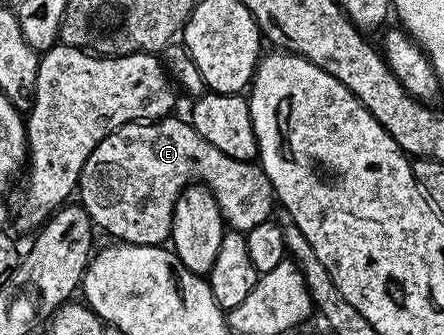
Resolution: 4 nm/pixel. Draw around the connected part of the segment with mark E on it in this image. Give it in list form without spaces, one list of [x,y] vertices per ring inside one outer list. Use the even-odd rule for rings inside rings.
[[[165,117],[155,121],[141,121],[138,123],[127,123],[125,127],[119,127],[114,133],[110,133],[101,143],[94,149],[94,153],[90,153],[90,157],[86,157],[86,165],[82,165],[82,173],[80,174],[80,185],[78,188],[78,203],[86,209],[86,213],[93,221],[97,228],[100,227],[108,235],[113,235],[113,240],[120,243],[131,243],[134,247],[158,247],[169,242],[172,234],[172,218],[174,217],[174,205],[178,201],[180,194],[184,192],[185,187],[196,184],[209,187],[212,195],[218,201],[218,209],[222,213],[225,224],[231,230],[241,233],[247,233],[250,229],[254,229],[254,225],[262,225],[269,222],[273,218],[272,207],[274,208],[274,196],[272,194],[272,186],[266,177],[266,173],[255,162],[243,163],[234,157],[226,157],[226,153],[222,153],[218,149],[214,149],[214,145],[210,145],[210,141],[206,141],[198,132],[192,128],[191,122],[184,123],[177,117]]]

